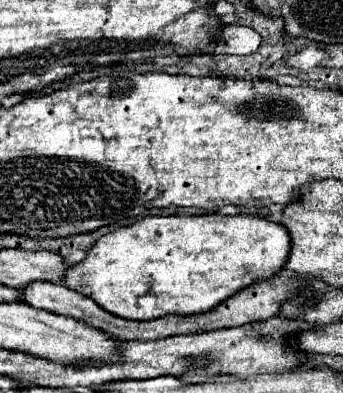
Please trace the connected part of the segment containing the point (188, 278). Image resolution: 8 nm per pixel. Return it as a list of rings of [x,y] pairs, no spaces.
[[[210,213],[210,215],[188,215],[188,217],[180,217],[180,215],[152,215],[152,217],[144,217],[140,221],[136,221],[134,225],[128,227],[120,227],[116,231],[110,231],[106,235],[100,237],[100,241],[88,251],[88,257],[84,261],[80,261],[78,265],[74,265],[72,269],[66,271],[66,287],[80,291],[82,295],[94,299],[102,309],[106,309],[112,315],[120,315],[124,319],[136,319],[136,321],[146,321],[146,319],[158,319],[164,317],[168,313],[172,315],[194,315],[194,313],[206,313],[210,309],[214,309],[216,305],[224,303],[228,297],[236,295],[238,291],[254,285],[256,281],[270,281],[274,279],[286,265],[288,261],[288,253],[290,253],[290,233],[288,229],[284,229],[280,223],[268,221],[266,217],[258,217],[258,215],[234,215],[234,217],[226,217],[226,215],[218,215],[218,213]]]

